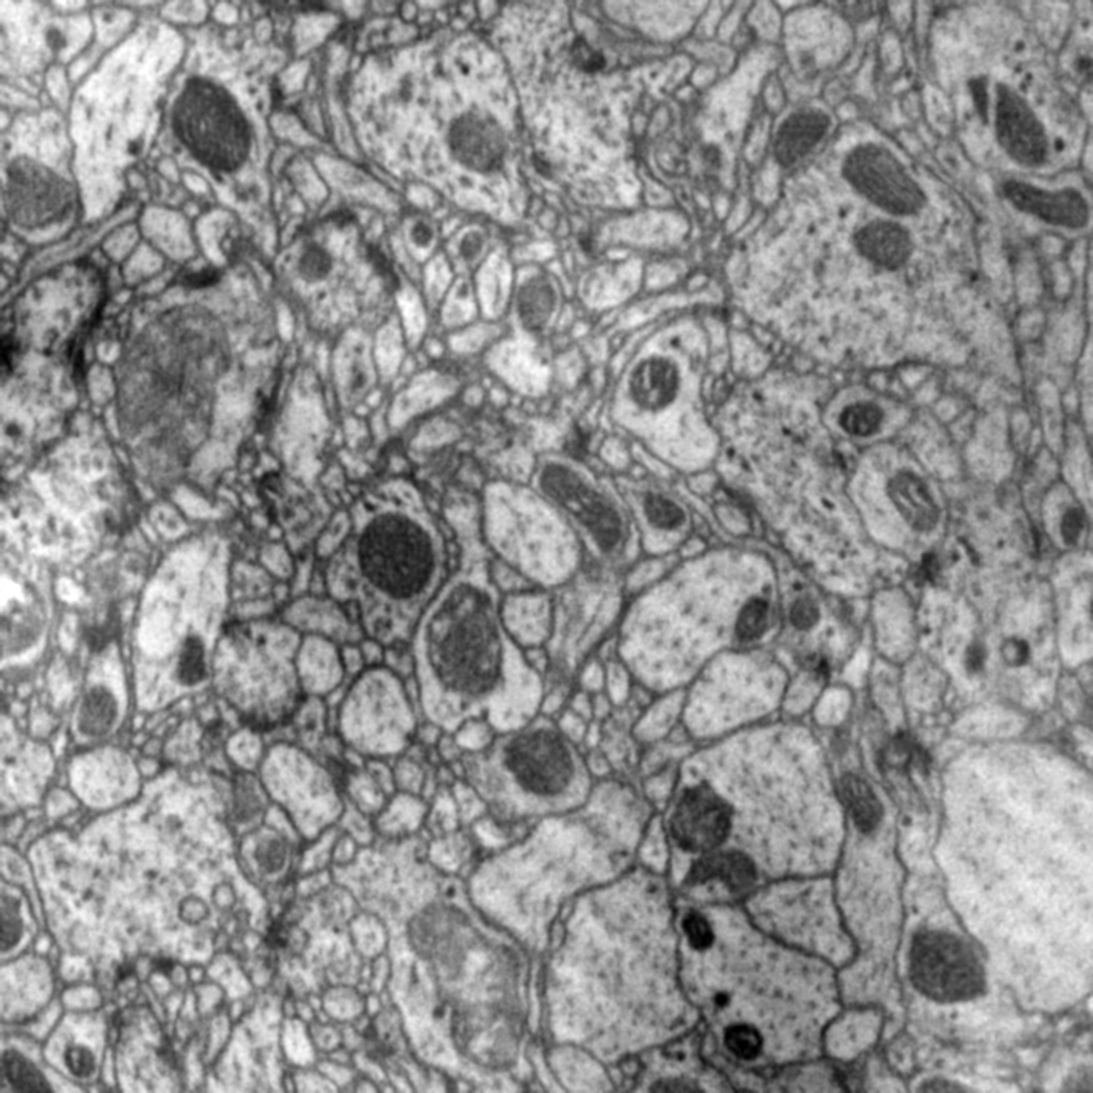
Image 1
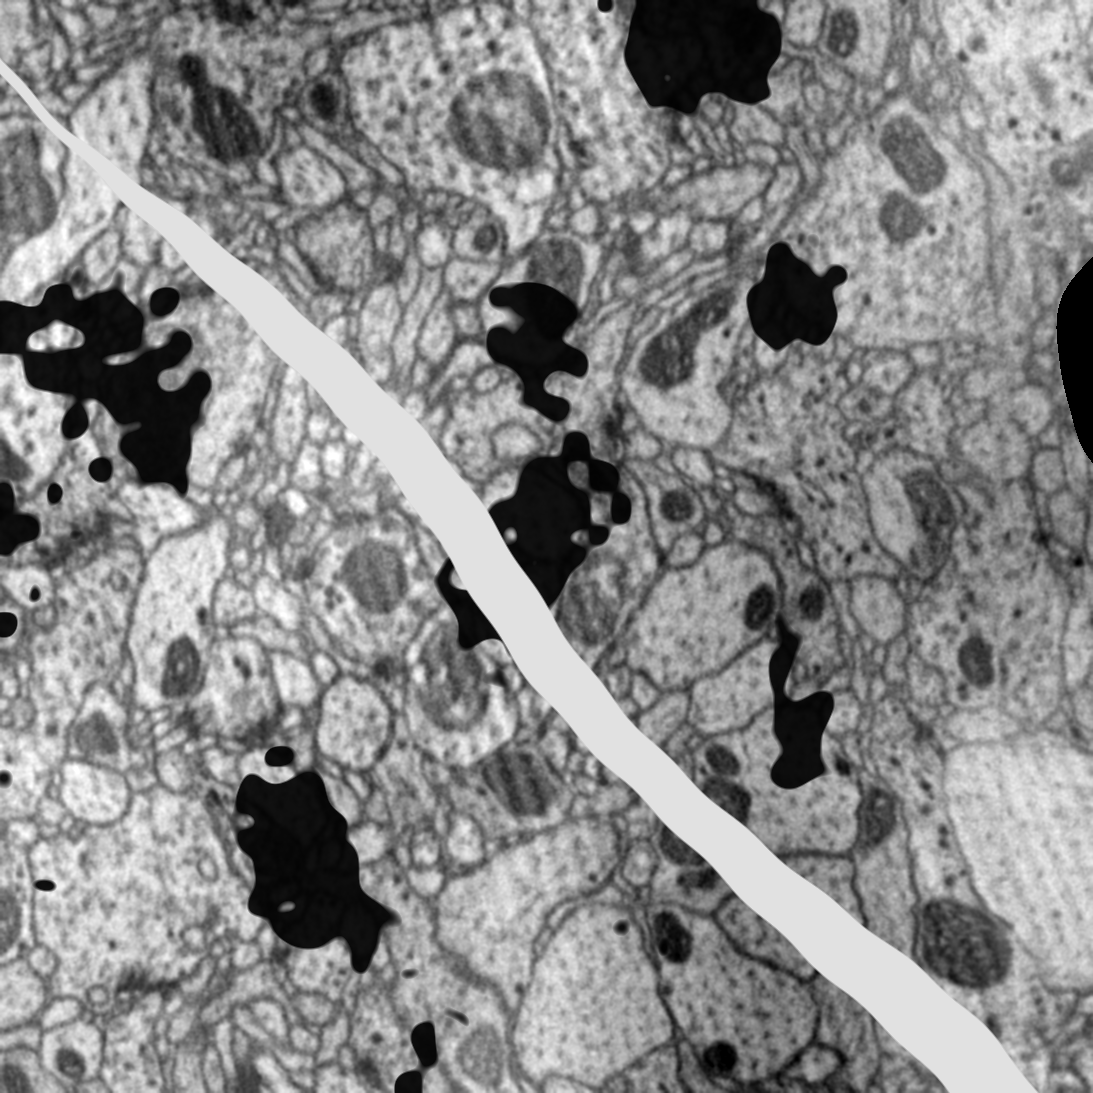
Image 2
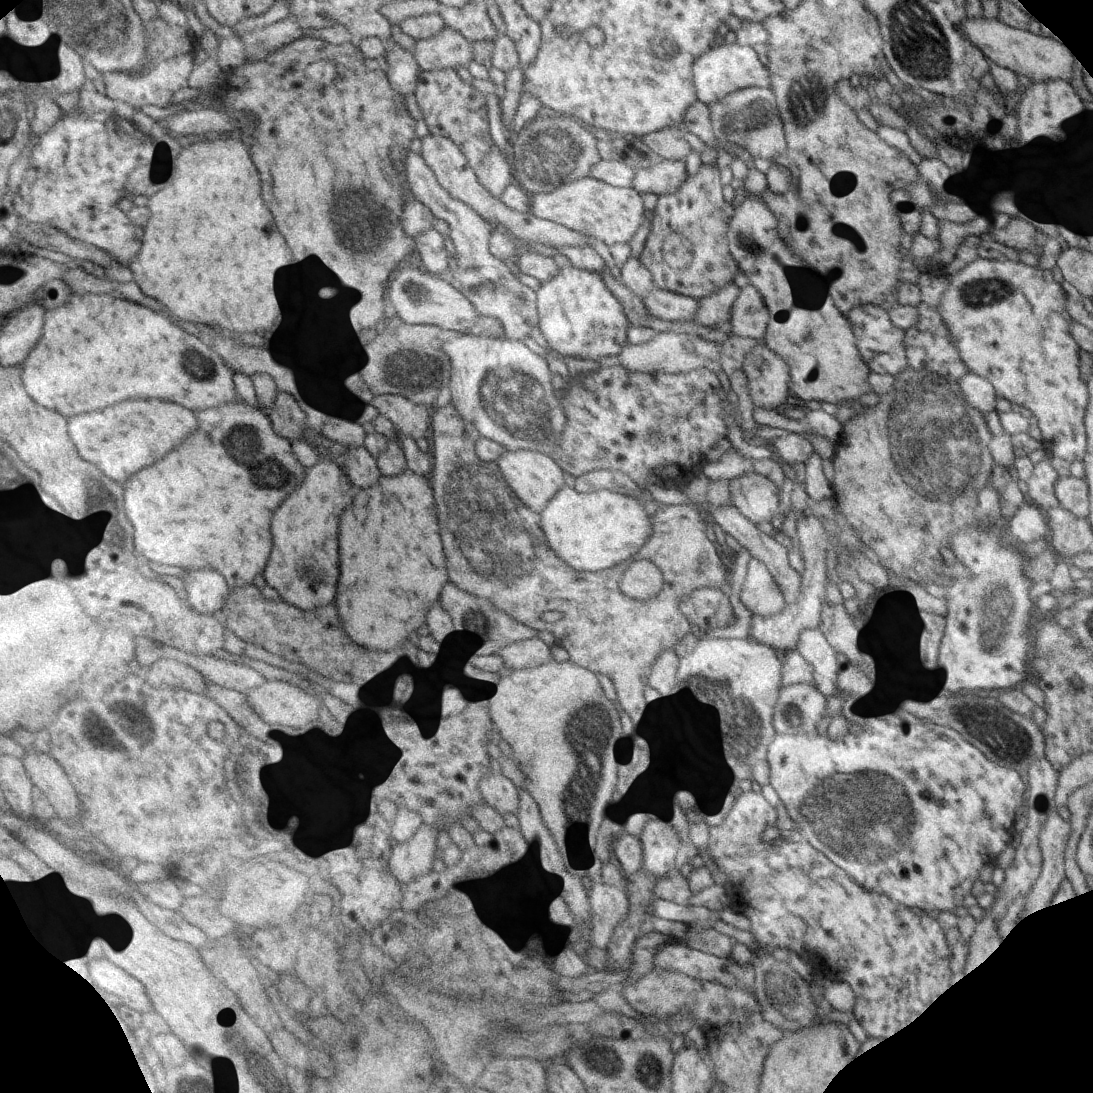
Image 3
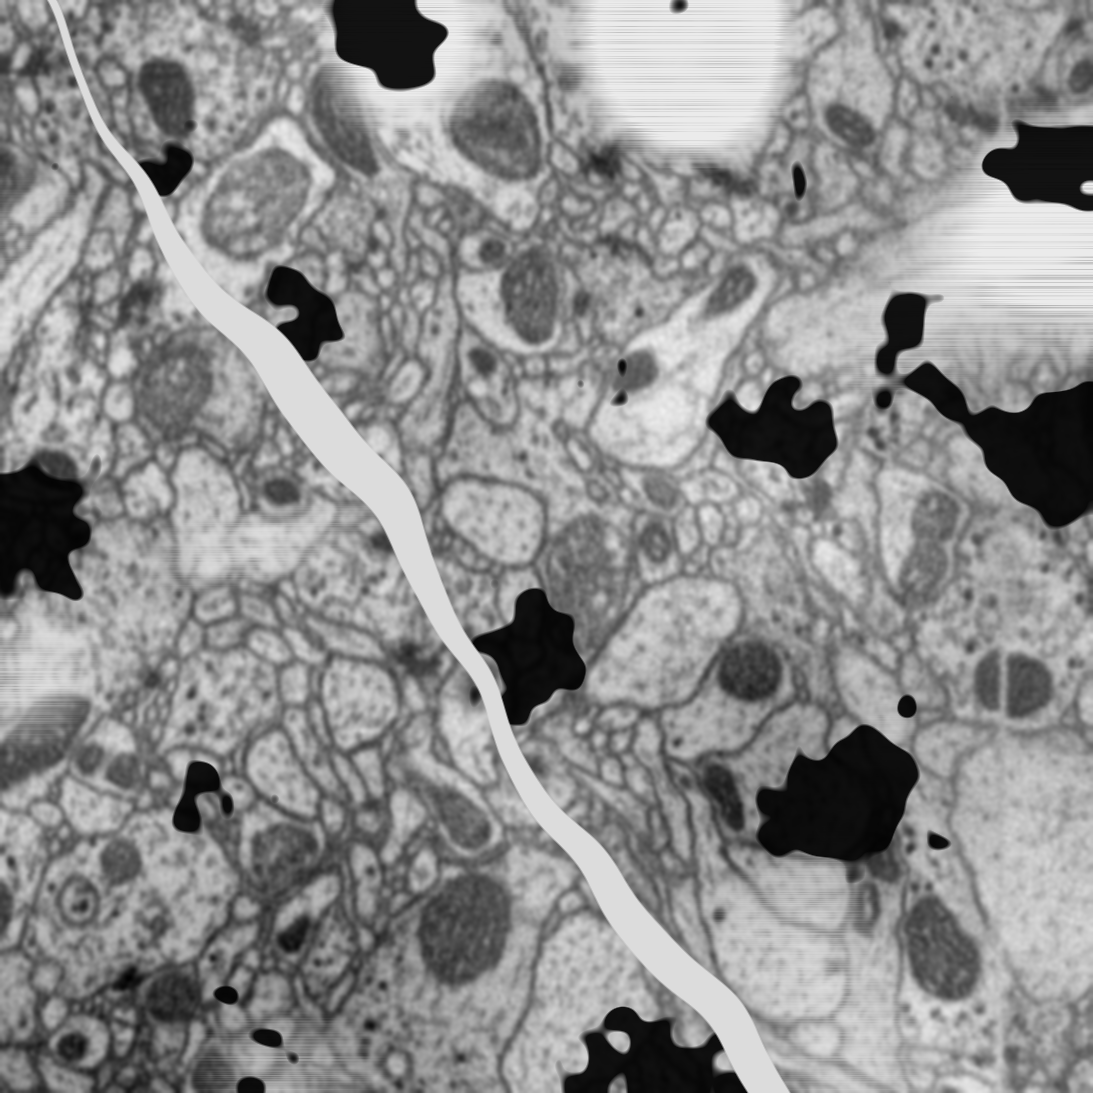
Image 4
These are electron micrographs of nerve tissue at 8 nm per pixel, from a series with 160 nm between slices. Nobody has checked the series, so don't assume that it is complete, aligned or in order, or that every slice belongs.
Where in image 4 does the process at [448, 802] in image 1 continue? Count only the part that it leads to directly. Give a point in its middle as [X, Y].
[422, 873]

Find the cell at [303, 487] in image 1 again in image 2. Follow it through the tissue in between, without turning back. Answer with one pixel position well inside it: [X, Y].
[289, 414]

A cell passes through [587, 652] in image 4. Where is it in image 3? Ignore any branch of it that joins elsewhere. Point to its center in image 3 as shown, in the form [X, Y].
[493, 546]

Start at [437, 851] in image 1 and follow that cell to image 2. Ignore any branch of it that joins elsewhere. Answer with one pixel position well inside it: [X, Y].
[425, 882]

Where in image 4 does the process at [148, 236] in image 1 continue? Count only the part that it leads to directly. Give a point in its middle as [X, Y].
[115, 213]

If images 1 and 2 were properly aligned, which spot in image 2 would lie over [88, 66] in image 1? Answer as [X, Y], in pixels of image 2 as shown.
[91, 63]

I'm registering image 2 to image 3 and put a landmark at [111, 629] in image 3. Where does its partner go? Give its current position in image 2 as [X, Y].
[941, 757]

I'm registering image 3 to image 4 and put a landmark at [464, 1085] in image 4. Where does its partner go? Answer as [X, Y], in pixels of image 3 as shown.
[256, 100]

